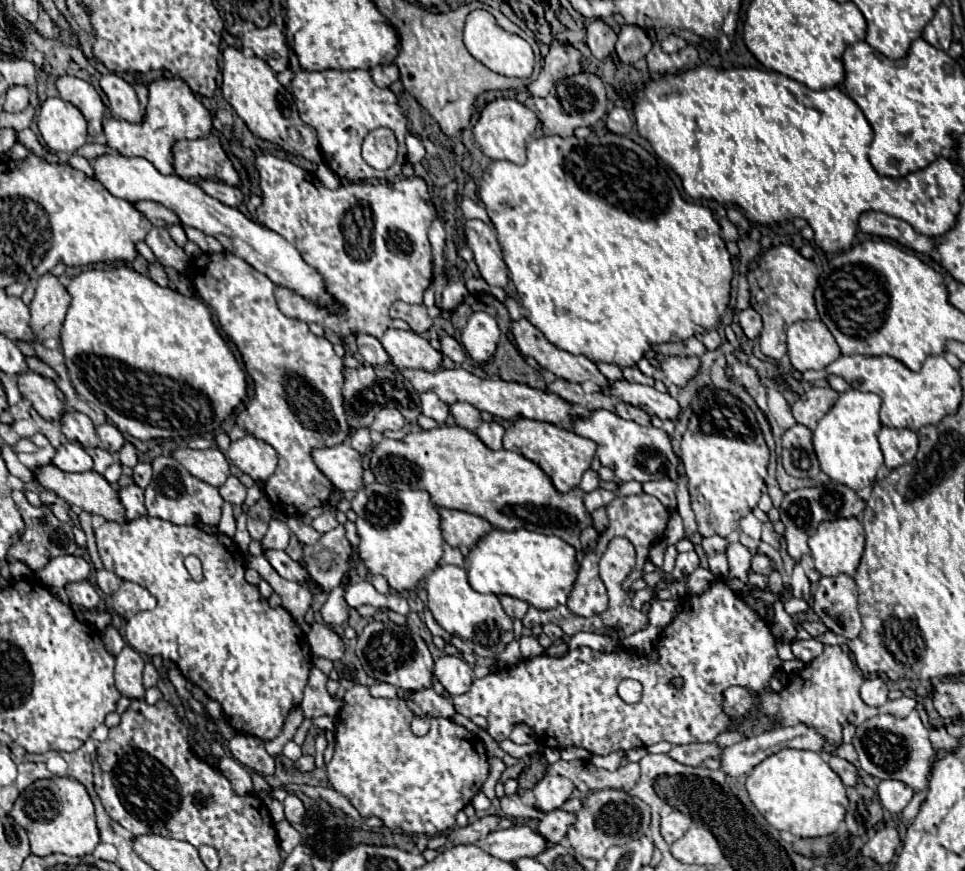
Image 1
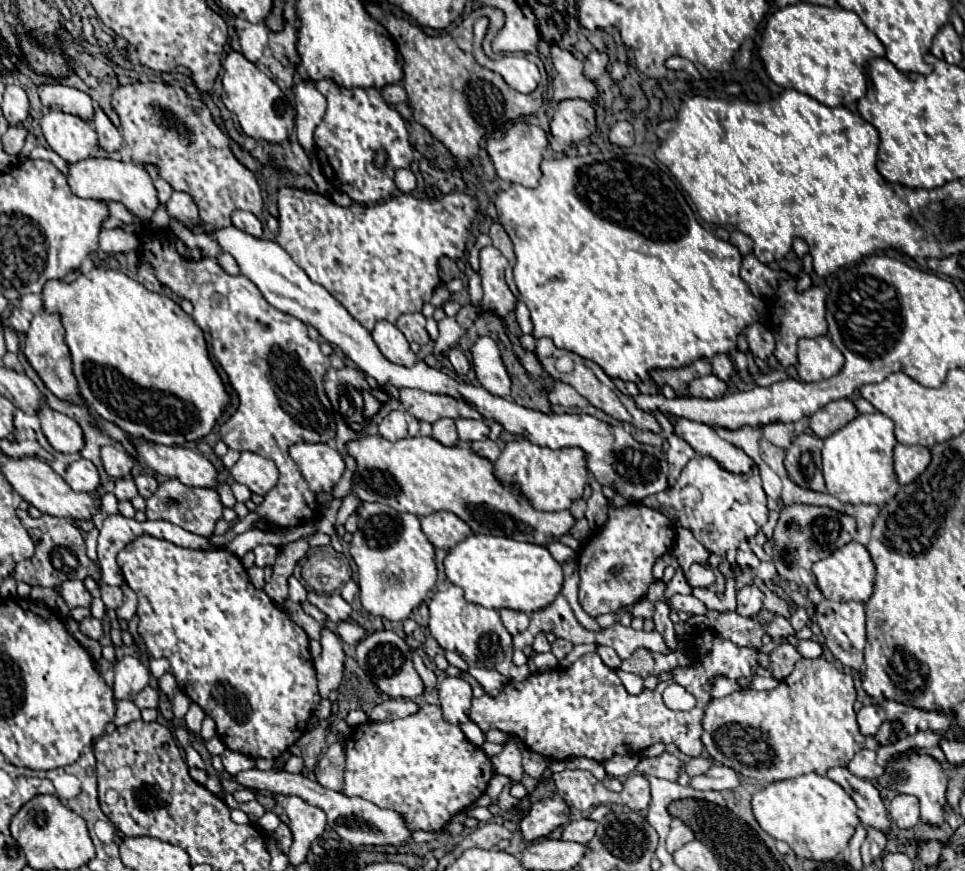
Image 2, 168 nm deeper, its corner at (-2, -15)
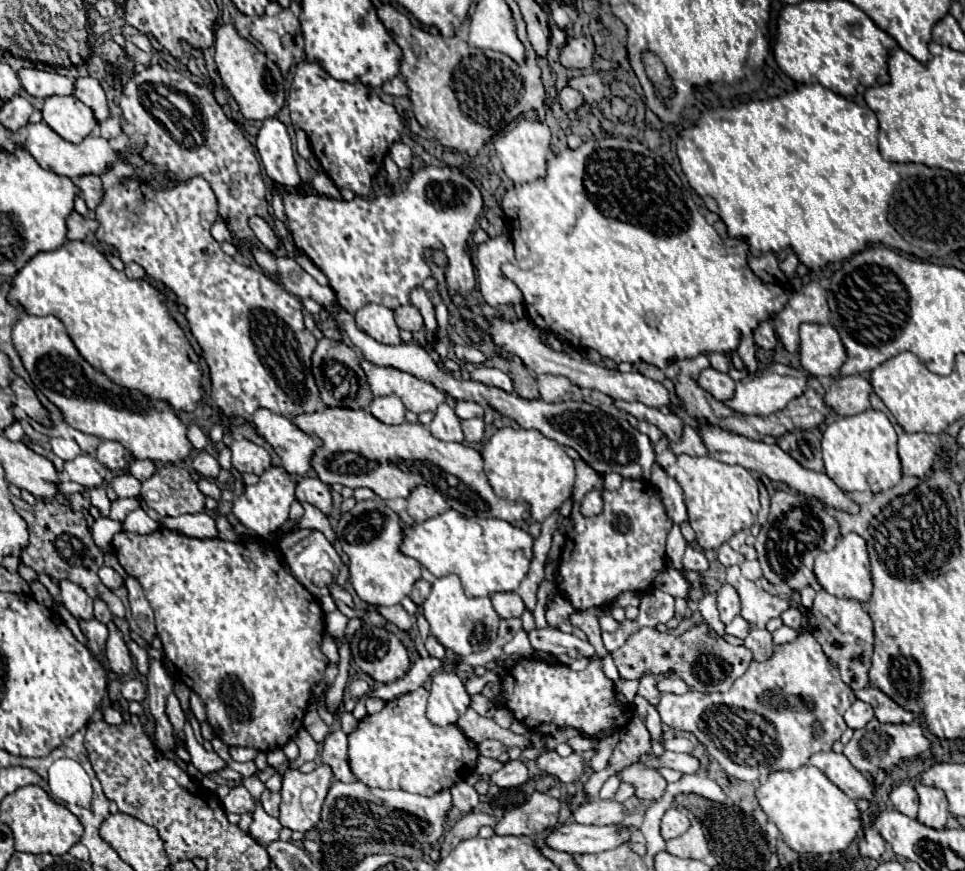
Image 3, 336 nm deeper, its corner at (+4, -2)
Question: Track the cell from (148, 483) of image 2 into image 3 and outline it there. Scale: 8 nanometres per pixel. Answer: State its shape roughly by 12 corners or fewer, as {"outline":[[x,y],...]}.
{"outline":[[132,460],[128,470],[140,482],[156,472],[150,460]]}

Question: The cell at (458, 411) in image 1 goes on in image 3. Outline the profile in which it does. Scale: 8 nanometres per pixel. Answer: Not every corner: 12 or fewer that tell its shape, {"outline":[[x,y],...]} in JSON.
{"outline":[[458,400],[458,418],[482,418],[484,408],[476,402]]}

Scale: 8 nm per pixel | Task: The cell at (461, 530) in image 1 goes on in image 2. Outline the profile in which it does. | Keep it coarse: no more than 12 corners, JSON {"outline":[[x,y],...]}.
{"outline":[[448,511],[422,517],[434,547],[448,551],[472,533]]}

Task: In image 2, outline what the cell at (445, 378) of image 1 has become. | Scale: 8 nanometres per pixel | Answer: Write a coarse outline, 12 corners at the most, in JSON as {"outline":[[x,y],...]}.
{"outline":[[400,389],[404,411],[418,421],[486,419],[466,401]]}

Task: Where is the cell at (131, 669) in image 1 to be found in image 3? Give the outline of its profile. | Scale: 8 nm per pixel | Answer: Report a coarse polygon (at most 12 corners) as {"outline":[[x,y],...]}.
{"outline":[[114,622],[108,624],[106,658],[110,670],[124,676],[132,656]]}

